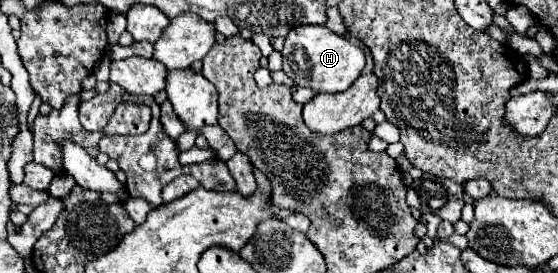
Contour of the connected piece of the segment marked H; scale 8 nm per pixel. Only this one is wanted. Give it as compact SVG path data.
M300 25L288 31L282 53L282 71L298 87L310 87L316 93L346 91L364 69L364 51L346 37L332 33L326 25Z

